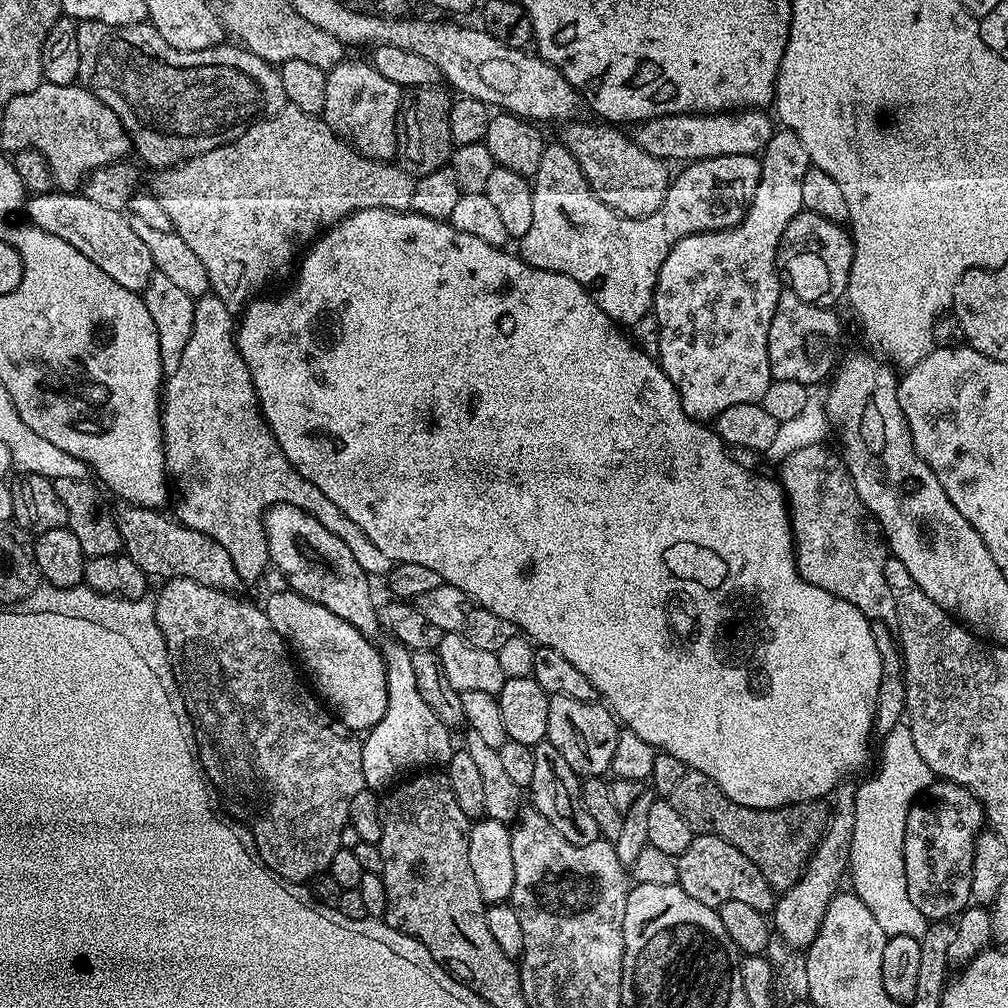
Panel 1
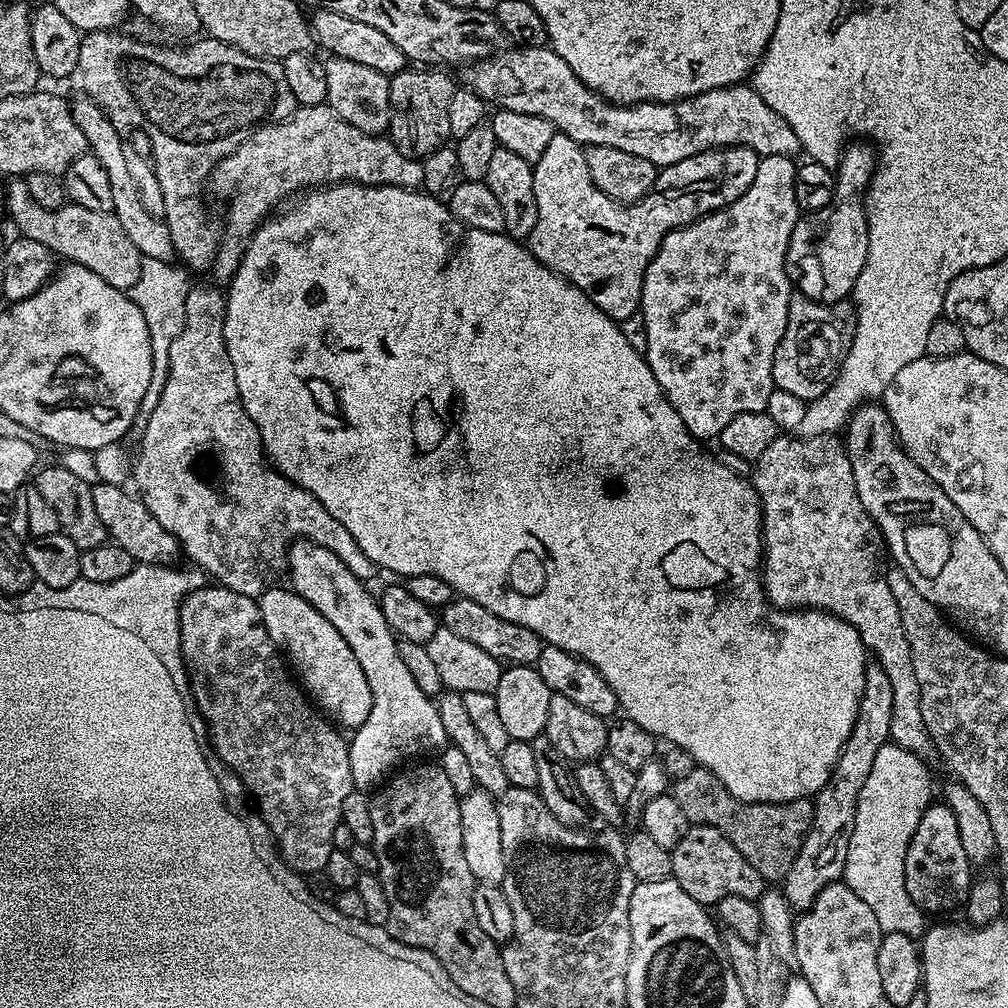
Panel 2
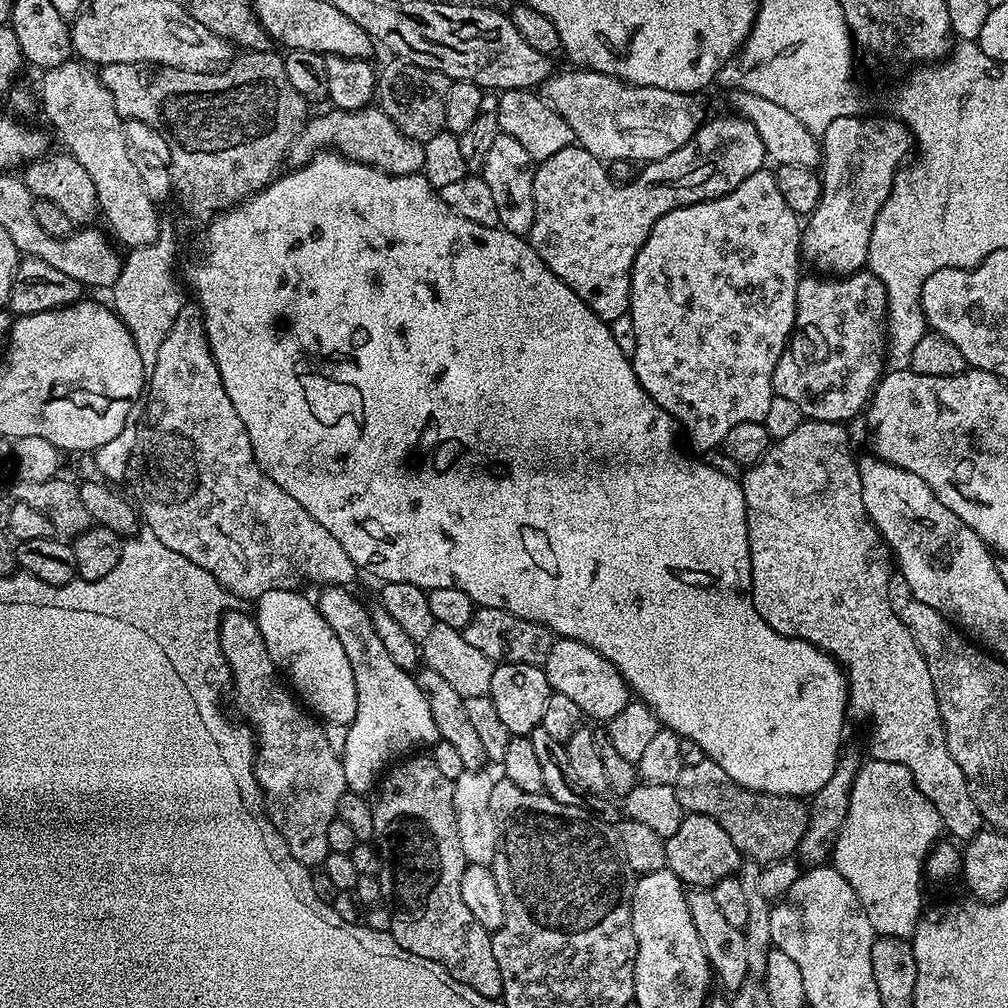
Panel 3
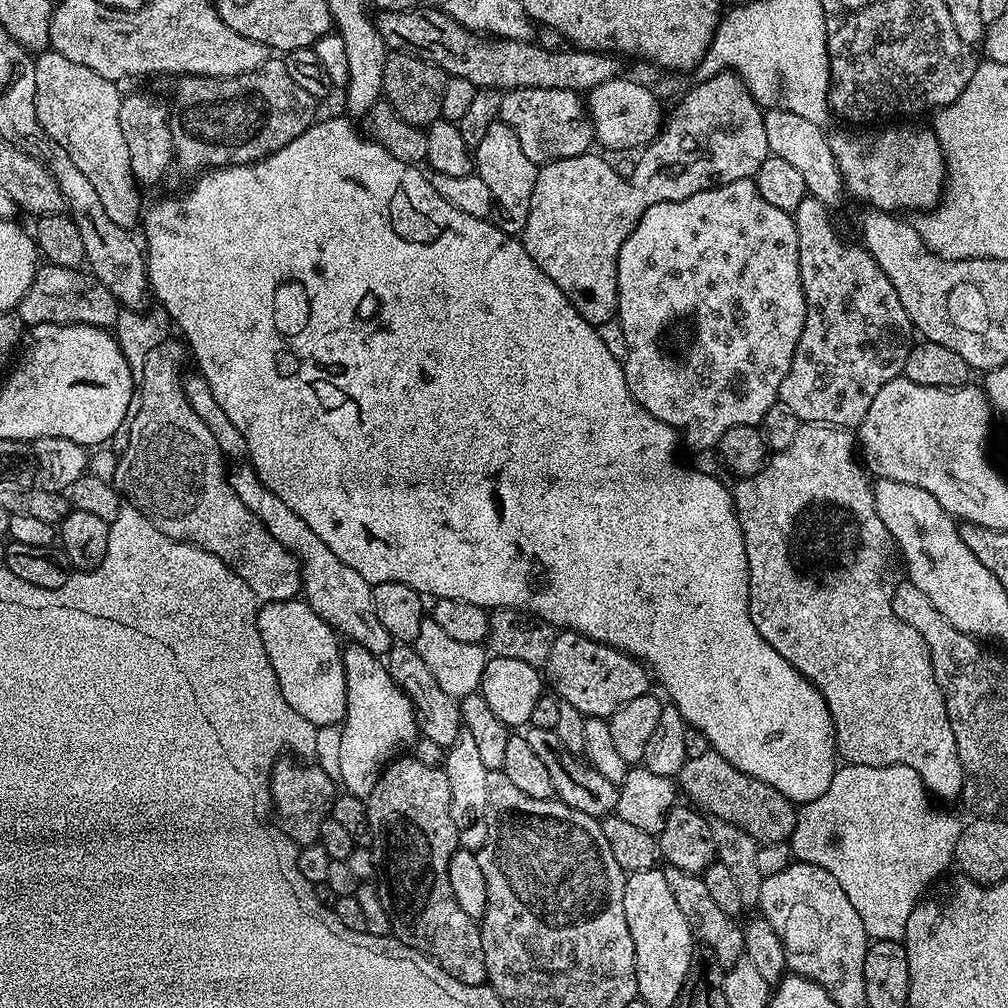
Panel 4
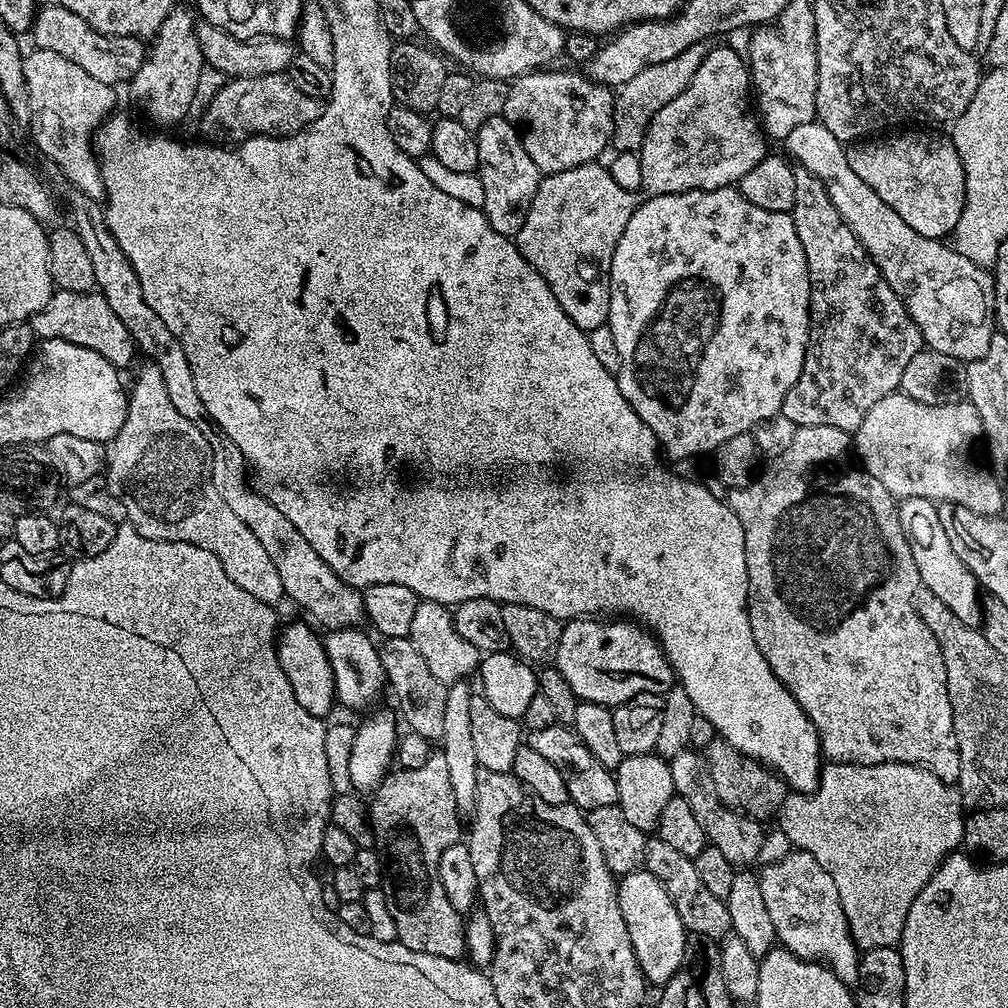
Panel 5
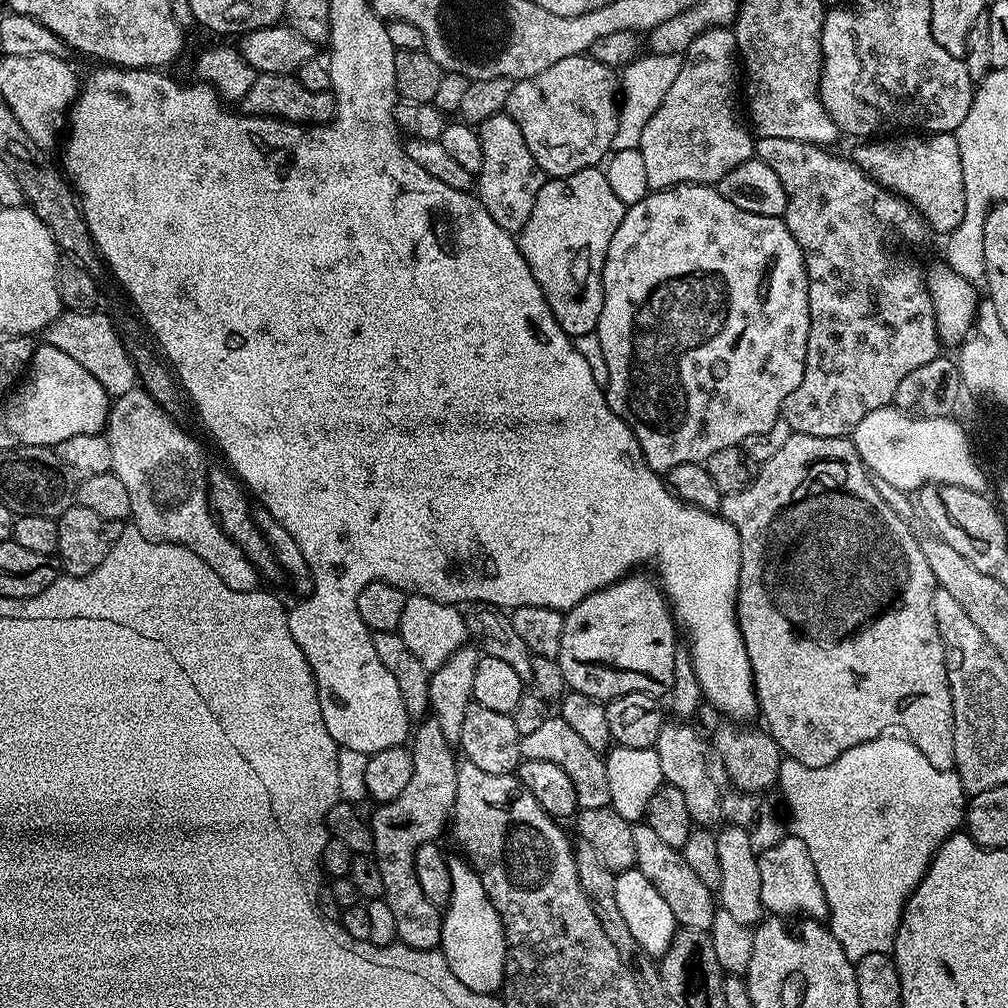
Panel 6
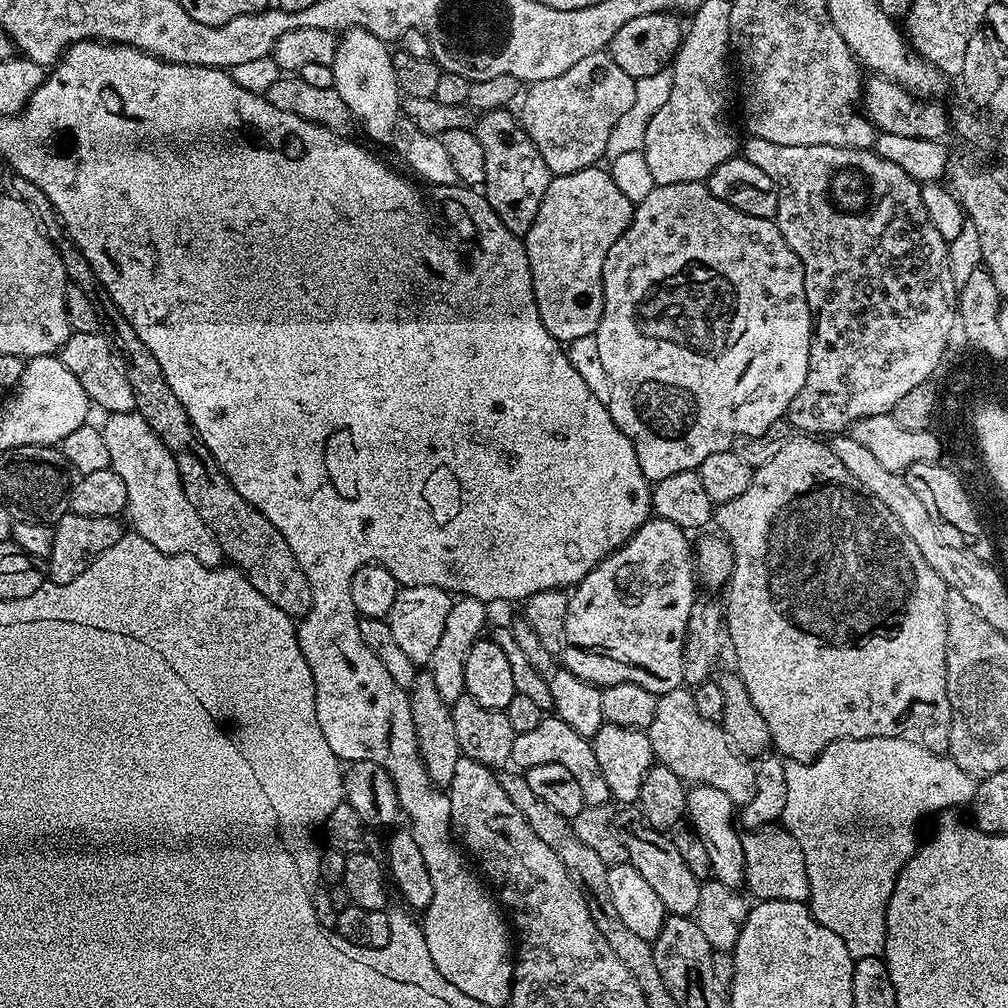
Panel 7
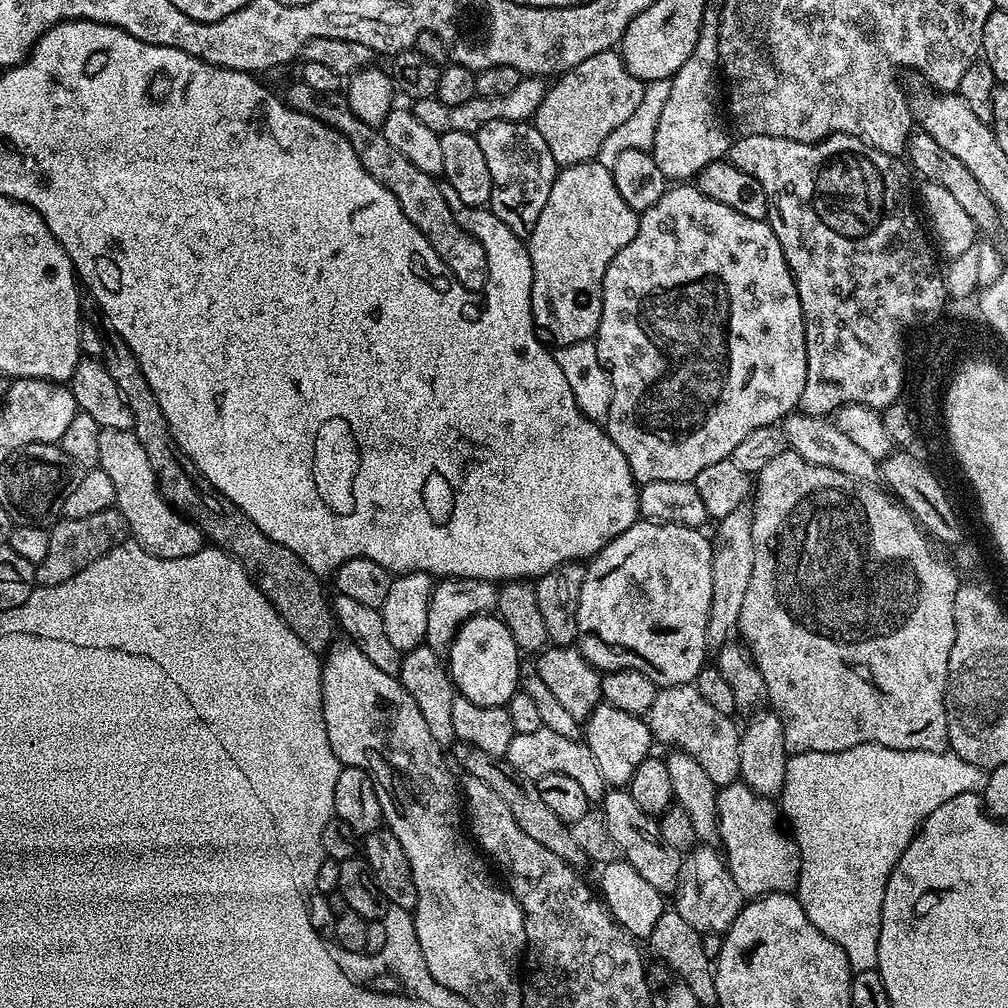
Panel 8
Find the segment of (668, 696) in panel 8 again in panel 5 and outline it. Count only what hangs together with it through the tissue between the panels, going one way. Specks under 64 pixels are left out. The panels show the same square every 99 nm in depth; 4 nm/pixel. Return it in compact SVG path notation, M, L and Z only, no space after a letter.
M685 750L671 757L670 774L674 778L674 790L676 795L682 797L690 810L694 810L694 818L698 818L702 830L708 835L708 844L713 848L722 850L726 854L726 862L730 862L737 870L747 869L758 861L758 849L762 847L762 838L766 828L763 823L749 816L743 816L733 808L728 808L703 779L699 780L692 772L703 773L706 768L706 760L699 751Z

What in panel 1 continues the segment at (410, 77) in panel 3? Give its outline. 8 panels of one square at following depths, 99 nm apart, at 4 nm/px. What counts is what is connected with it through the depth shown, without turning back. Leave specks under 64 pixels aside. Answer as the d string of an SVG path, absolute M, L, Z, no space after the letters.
M435 84L413 88L409 96L412 97L409 100L407 97L402 104L402 131L398 136L398 152L403 167L413 177L419 178L445 167L451 161L454 145L450 134L450 106L453 97L443 87Z

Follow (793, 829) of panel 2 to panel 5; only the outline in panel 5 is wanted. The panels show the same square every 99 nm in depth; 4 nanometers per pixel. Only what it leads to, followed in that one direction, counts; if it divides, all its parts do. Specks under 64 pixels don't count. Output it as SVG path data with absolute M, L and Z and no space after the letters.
M719 738L710 742L706 749L706 776L712 791L726 807L761 822L768 822L771 816L773 819L779 813L784 805L784 798L790 791L779 772L774 772L765 764L734 750L730 742Z

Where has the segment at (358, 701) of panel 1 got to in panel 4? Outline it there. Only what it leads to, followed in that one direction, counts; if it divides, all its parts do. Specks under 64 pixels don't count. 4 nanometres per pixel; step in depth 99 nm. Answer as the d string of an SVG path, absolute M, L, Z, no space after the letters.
M304 598L261 603L256 621L262 646L266 646L266 658L270 658L270 666L274 666L282 698L290 710L294 710L294 714L302 714L302 718L317 730L324 730L331 724L343 725L346 714L344 653L332 627Z

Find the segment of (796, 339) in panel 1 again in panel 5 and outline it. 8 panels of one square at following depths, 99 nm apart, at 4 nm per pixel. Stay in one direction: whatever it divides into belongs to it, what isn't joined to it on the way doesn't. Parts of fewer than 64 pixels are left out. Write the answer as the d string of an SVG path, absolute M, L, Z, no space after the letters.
M799 166L794 172L794 206L791 218L794 230L798 230L798 242L802 242L806 254L806 266L810 278L810 306L808 307L808 345L802 374L798 374L798 382L790 386L790 394L780 407L780 415L790 418L801 428L806 426L834 426L838 430L855 434L870 414L870 406L882 402L891 392L899 389L902 374L910 363L910 358L918 354L924 339L910 318L908 306L894 294L890 282L878 270L878 266L868 256L868 252L854 238L850 226L842 222L842 214L834 210L834 202L830 202L830 194L810 174L810 170Z

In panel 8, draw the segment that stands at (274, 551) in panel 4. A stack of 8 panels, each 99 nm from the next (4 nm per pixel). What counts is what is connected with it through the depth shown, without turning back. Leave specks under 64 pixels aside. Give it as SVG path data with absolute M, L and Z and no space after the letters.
M102 428L98 434L98 458L100 459L98 467L110 477L110 482L114 482L115 507L119 508L120 513L126 518L131 539L135 543L140 544L147 552L158 558L186 558L197 552L199 548L205 547L204 533L164 501L156 481L156 471L150 466L146 458L146 450L142 450L142 442L138 442L135 432Z

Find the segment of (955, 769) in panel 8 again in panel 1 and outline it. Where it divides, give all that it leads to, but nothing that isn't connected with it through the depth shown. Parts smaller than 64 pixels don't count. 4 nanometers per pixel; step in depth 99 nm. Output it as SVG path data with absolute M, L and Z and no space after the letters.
M901 722L890 730L890 734L882 737L880 748L880 765L876 773L863 785L856 789L856 813L854 814L854 838L852 849L848 855L850 877L852 876L851 891L856 893L866 906L870 906L870 914L878 918L878 926L887 936L909 936L919 940L926 934L930 921L910 902L910 894L906 890L906 866L904 865L904 839L906 838L906 818L913 804L920 799L922 793L934 783L930 766L922 762L922 754L914 746L914 734L910 734L907 723Z

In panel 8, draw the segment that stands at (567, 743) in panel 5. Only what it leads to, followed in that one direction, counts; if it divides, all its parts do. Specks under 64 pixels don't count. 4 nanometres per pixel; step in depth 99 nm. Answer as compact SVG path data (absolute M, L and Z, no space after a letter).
M539 728L530 734L517 732L510 742L510 750L506 759L518 774L526 774L526 778L537 781L546 774L566 774L582 786L589 802L603 801L606 785L602 778L602 770L598 770L598 762L594 762L594 754L590 754L583 739L571 740L562 738L562 734L554 734L549 728Z

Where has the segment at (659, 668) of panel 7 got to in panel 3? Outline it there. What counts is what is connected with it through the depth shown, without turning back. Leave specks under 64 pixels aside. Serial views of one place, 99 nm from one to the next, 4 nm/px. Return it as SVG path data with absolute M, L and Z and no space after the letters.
M553 639L550 654L543 667L553 692L563 694L574 701L574 706L585 717L607 722L630 703L630 689L622 674L598 650L577 640Z

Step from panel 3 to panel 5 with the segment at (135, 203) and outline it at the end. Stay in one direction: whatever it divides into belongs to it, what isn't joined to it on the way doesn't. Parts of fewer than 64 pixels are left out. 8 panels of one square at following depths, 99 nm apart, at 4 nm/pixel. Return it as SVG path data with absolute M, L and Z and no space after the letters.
M36 46L28 52L30 118L38 138L62 162L75 180L79 180L94 198L111 199L111 177L108 175L106 144L102 142L102 126L122 110L122 92L117 85L103 84L67 54Z

